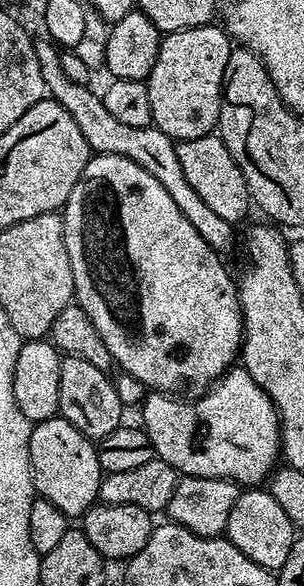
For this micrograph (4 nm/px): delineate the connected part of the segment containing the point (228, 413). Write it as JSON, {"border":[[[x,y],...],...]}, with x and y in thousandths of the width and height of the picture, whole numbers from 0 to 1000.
{"border":[[[763,626],[681,666],[664,677],[579,681],[572,676],[497,667],[467,684],[470,720],[464,730],[510,765],[520,785],[556,790],[576,805],[605,814],[711,814],[766,821],[789,831],[839,831],[849,821],[888,816],[924,780],[924,727],[918,703],[891,677],[796,626]]]}

